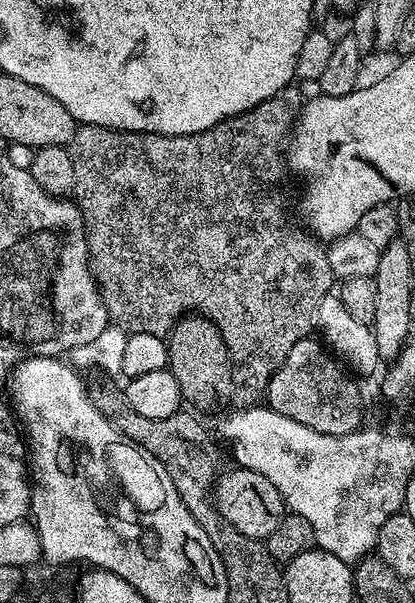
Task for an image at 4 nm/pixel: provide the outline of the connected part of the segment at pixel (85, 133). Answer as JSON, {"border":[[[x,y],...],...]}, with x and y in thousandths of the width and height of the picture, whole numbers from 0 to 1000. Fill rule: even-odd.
{"border":[[[699,144],[682,154],[667,154],[653,164],[634,164],[614,177],[586,184],[564,194],[518,204],[499,217],[480,217],[460,224],[393,224],[390,221],[308,221],[301,214],[260,214],[246,207],[188,206],[186,221],[171,235],[176,275],[181,277],[181,303],[173,325],[181,328],[195,353],[214,353],[214,367],[224,367],[224,413],[263,433],[280,448],[280,458],[320,479],[330,473],[330,486],[340,486],[349,502],[369,507],[369,519],[398,519],[398,526],[429,526],[463,516],[484,521],[523,539],[545,570],[545,579],[561,579],[581,599],[600,599],[600,612],[619,619],[619,625],[639,625],[648,612],[670,612],[692,595],[692,582],[720,569],[720,562],[747,557],[759,539],[764,511],[783,493],[795,491],[807,461],[798,449],[798,436],[788,436],[788,411],[742,378],[696,373],[696,360],[687,355],[687,333],[677,328],[677,292],[692,287],[692,267],[682,259],[682,242],[701,221],[701,209],[725,186],[730,161]]]}

